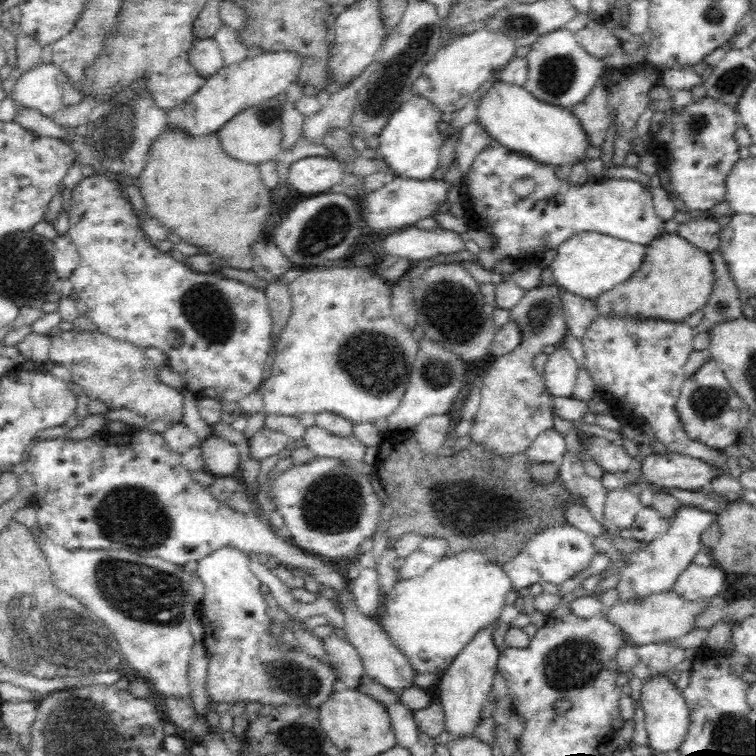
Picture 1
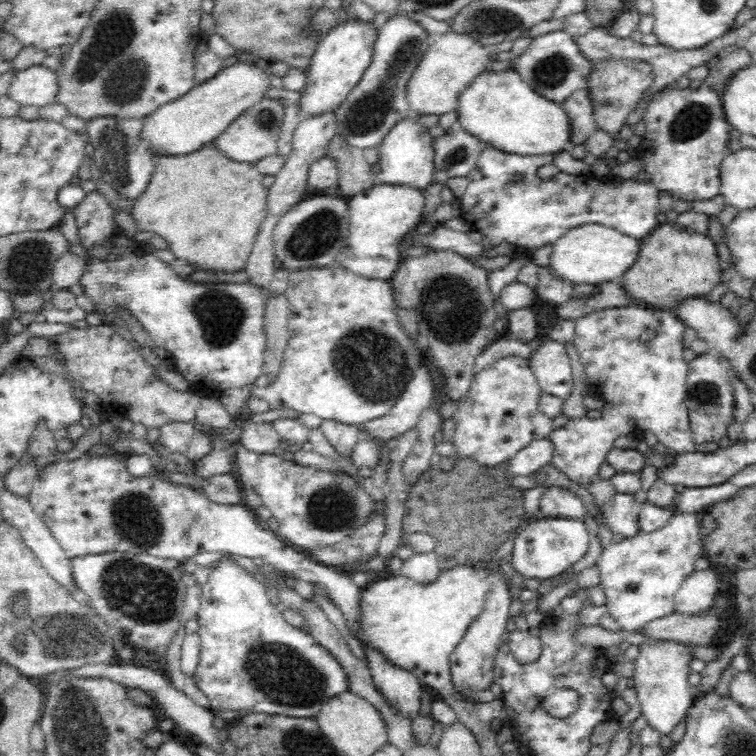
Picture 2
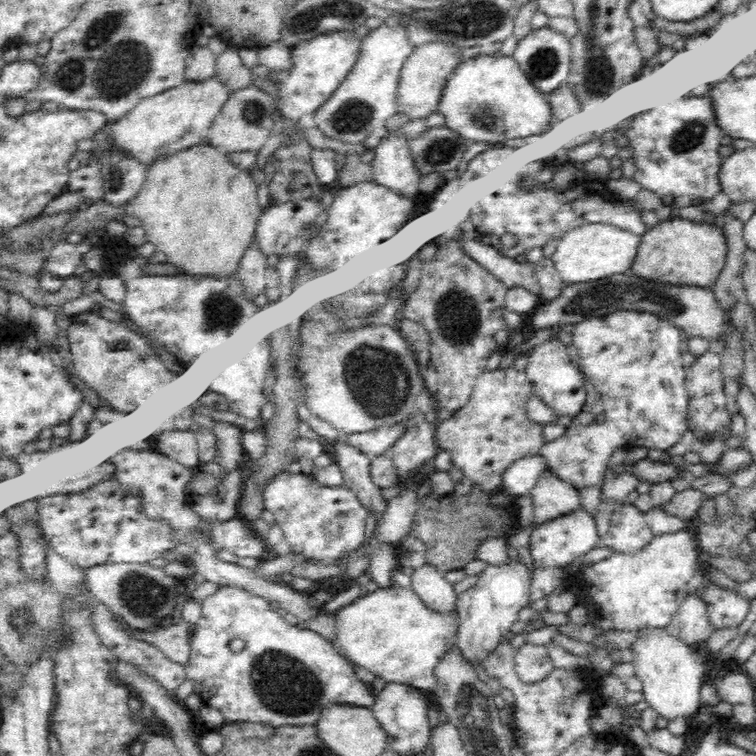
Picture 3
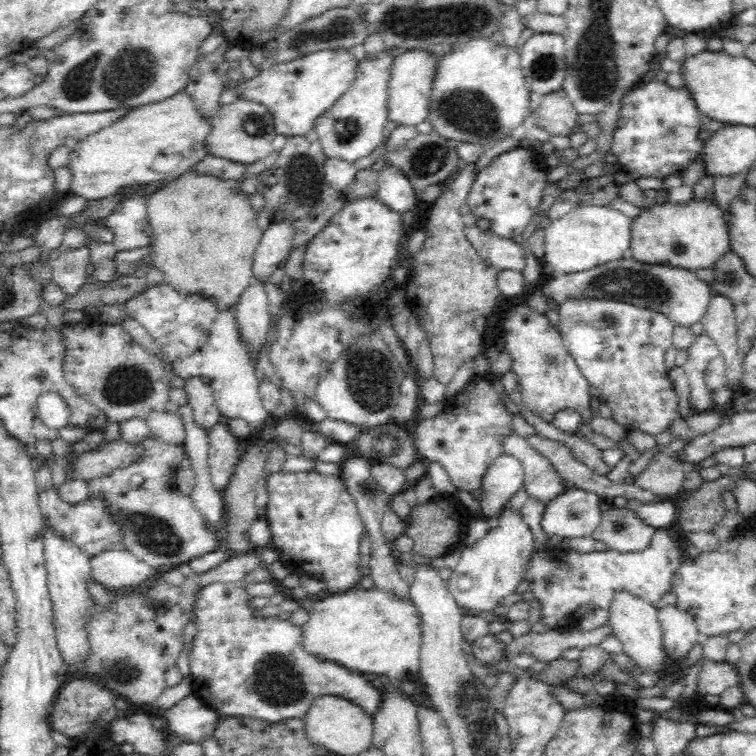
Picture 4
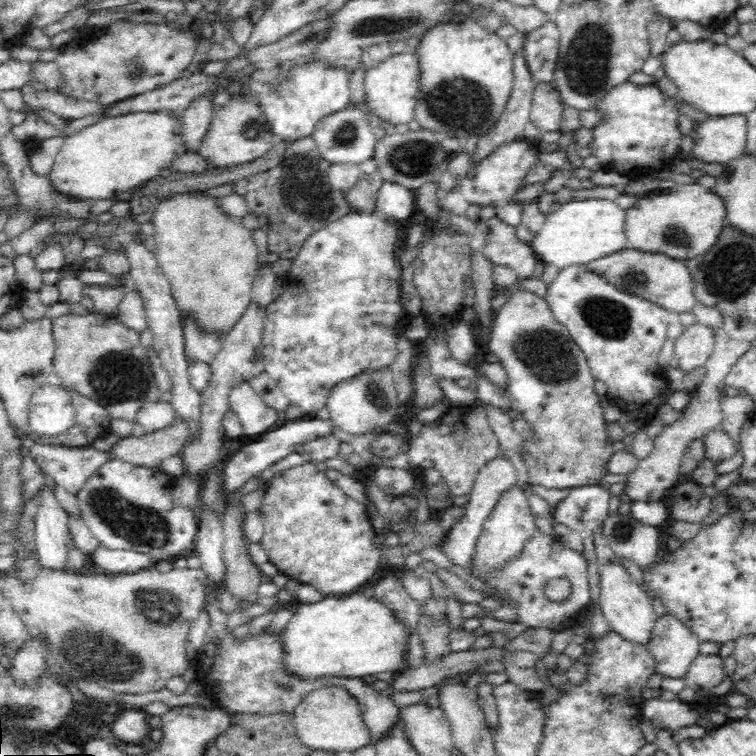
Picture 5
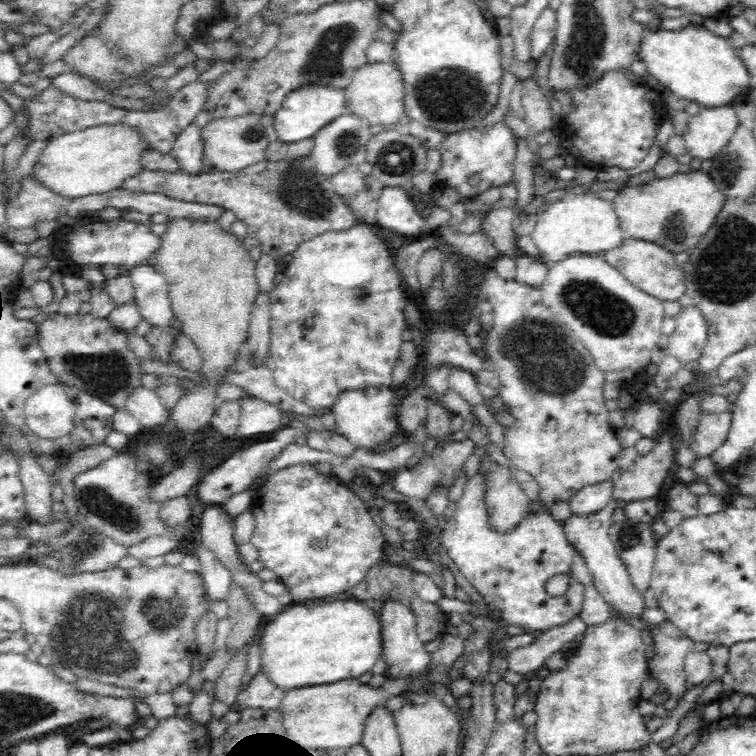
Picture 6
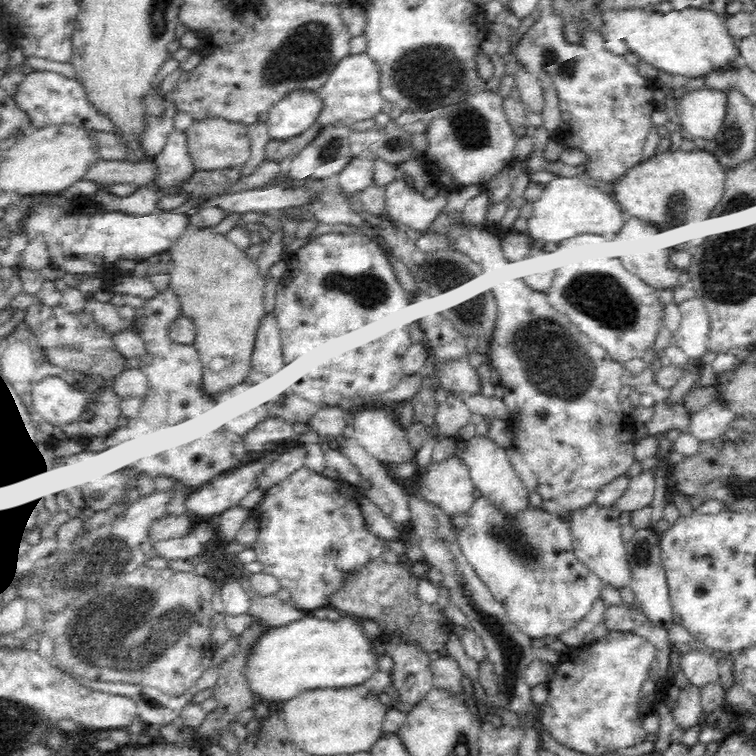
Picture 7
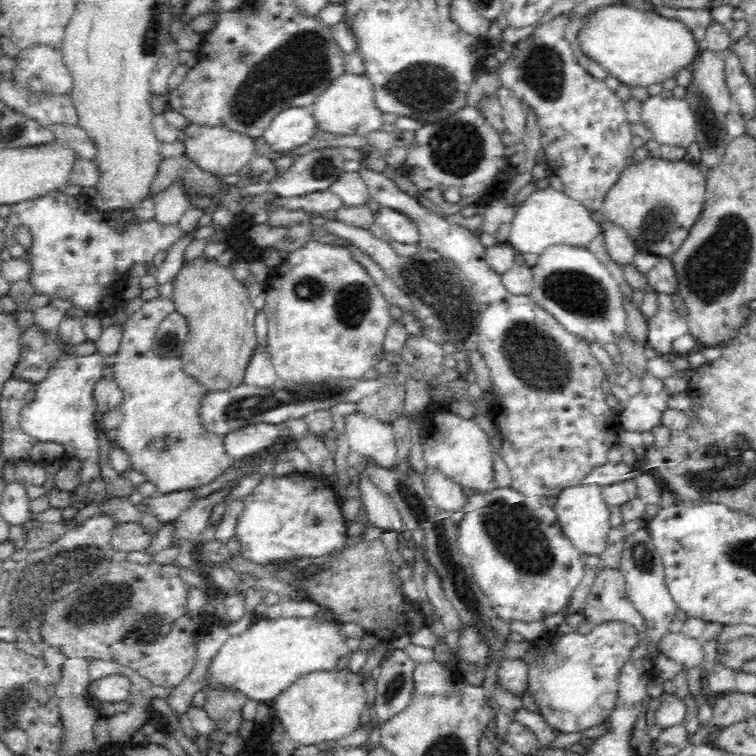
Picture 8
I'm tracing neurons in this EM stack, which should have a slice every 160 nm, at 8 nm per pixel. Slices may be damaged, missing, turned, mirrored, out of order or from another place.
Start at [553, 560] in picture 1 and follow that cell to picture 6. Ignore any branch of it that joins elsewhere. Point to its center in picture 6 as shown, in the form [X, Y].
[589, 500]

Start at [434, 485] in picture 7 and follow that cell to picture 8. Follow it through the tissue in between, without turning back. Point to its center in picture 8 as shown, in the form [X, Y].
[448, 496]

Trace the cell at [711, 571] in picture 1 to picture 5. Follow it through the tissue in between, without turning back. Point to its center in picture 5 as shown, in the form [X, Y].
[675, 648]

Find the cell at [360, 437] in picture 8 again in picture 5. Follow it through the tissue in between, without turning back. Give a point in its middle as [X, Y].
[368, 401]

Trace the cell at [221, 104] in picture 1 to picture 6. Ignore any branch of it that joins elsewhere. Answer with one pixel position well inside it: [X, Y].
[96, 160]

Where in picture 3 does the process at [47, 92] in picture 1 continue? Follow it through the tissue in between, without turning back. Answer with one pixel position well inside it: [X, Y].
[22, 77]

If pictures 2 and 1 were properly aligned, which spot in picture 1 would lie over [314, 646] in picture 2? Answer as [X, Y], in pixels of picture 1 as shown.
[314, 646]

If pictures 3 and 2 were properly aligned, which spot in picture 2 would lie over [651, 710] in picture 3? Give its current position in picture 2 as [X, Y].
[645, 701]

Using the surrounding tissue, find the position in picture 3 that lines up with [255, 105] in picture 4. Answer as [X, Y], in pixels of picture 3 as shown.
[248, 94]

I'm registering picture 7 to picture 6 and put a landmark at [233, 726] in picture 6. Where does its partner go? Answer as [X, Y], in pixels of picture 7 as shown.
[244, 733]

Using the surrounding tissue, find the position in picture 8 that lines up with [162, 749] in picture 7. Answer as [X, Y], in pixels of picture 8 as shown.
[159, 738]

